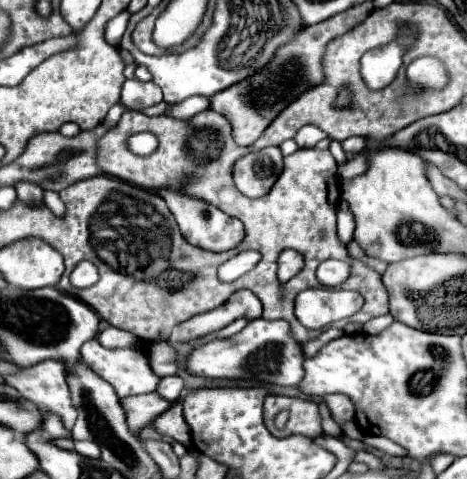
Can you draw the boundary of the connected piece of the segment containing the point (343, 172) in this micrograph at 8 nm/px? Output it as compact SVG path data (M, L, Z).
M360 153L360 155L356 155L352 161L346 161L346 163L338 165L338 175L340 175L342 179L352 179L352 177L360 175L362 171L366 171L366 167L368 167L366 157L364 157L364 153Z

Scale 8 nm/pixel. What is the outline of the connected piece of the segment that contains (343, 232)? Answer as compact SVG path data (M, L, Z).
M340 201L340 207L338 207L338 237L344 243L348 243L354 235L354 227L356 227L356 223L354 223L354 215L352 215L348 203Z

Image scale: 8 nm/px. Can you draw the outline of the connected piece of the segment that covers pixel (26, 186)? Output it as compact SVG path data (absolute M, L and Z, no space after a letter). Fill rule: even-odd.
M18 183L16 185L16 193L18 193L18 199L30 207L36 207L36 205L42 205L42 197L44 197L44 189L40 185L34 185L34 183Z

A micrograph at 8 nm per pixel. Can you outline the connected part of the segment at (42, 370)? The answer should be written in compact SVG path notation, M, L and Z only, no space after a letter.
M42 361L34 367L22 369L16 375L8 375L6 383L18 389L22 397L36 403L40 409L60 415L64 427L72 429L76 421L76 409L70 401L66 365L62 361Z

